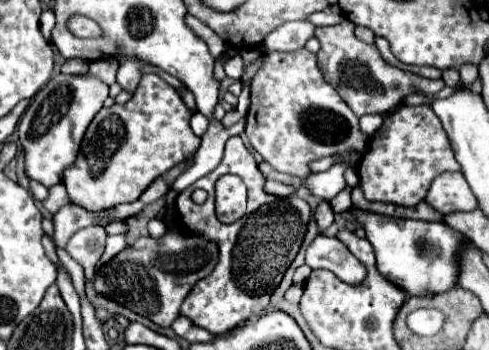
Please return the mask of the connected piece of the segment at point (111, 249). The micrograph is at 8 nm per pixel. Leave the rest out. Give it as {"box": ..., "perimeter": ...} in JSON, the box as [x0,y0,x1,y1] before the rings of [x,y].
{"box":[95,235,125,269],"perimeter":[[[113,235],[113,237],[107,237],[107,245],[105,245],[105,253],[101,255],[101,259],[99,259],[99,263],[97,263],[97,267],[95,269],[99,269],[101,265],[105,265],[111,257],[115,257],[121,249],[125,247],[125,237],[123,235]]]}

